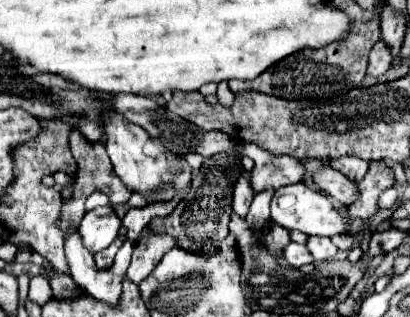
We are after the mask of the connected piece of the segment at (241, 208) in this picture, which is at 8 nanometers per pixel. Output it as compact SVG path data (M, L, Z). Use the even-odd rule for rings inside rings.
M240 176L234 184L234 192L232 192L232 210L240 216L240 218L246 218L248 210L250 210L250 204L252 204L252 198L254 198L254 190L250 186L250 182Z

